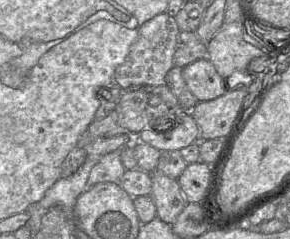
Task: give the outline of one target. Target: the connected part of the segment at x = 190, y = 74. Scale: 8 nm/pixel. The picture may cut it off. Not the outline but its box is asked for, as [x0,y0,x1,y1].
[182,57,226,102]

